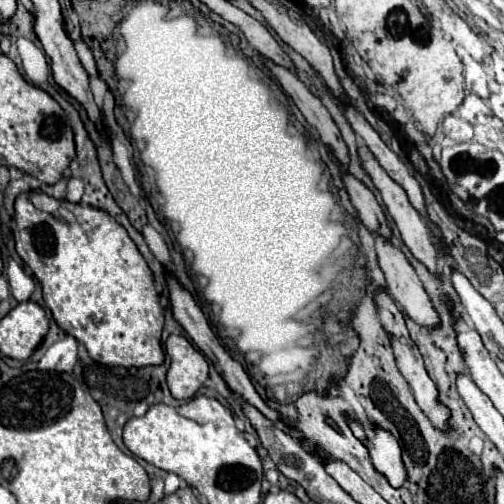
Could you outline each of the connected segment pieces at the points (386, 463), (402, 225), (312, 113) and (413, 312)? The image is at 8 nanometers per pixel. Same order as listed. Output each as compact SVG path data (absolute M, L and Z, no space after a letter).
M347 417L347 425L353 435L367 447L373 467L389 481L391 487L403 487L409 481L407 469L401 459L401 447L397 439L379 425L371 425L373 429L361 425L357 419Z
M361 147L361 149L359 149L359 157L361 157L361 163L363 163L365 171L367 171L369 177L373 179L375 187L379 189L379 193L381 193L381 197L383 197L383 203L385 203L387 211L391 213L391 217L393 217L393 221L395 221L395 225L397 225L397 229L399 229L399 233L401 233L401 237L403 237L403 243L409 247L409 251L415 255L415 259L421 261L421 263L429 269L429 273L437 275L437 261L439 261L439 257L437 257L437 249L435 249L435 245L433 245L433 241L431 241L431 233L429 233L427 225L423 223L423 219L419 217L419 213L411 207L411 203L409 203L405 191L381 169L381 165L375 161L375 157L369 153L367 147Z
M263 59L265 65L275 73L275 77L279 79L281 87L291 95L293 103L299 107L299 111L303 113L303 117L307 119L307 123L319 133L321 141L327 145L329 153L343 165L347 167L349 165L349 151L347 151L347 145L345 141L341 139L341 133L337 129L337 125L333 123L329 111L321 105L321 101L299 81L299 77L295 73L291 73L289 69L285 67L279 67L279 65L273 65L271 61Z
M377 237L377 239L375 239L375 247L377 247L379 265L381 265L383 273L387 275L387 289L389 289L391 297L397 301L397 305L399 305L417 325L421 325L421 327L425 327L425 329L435 329L435 327L439 327L439 325L441 325L439 313L435 311L435 307L433 307L433 303L431 303L427 291L423 289L423 285L421 285L421 281L419 281L415 269L409 265L409 261L405 259L405 255L403 255L395 245L391 245L389 241L385 241L383 237Z

